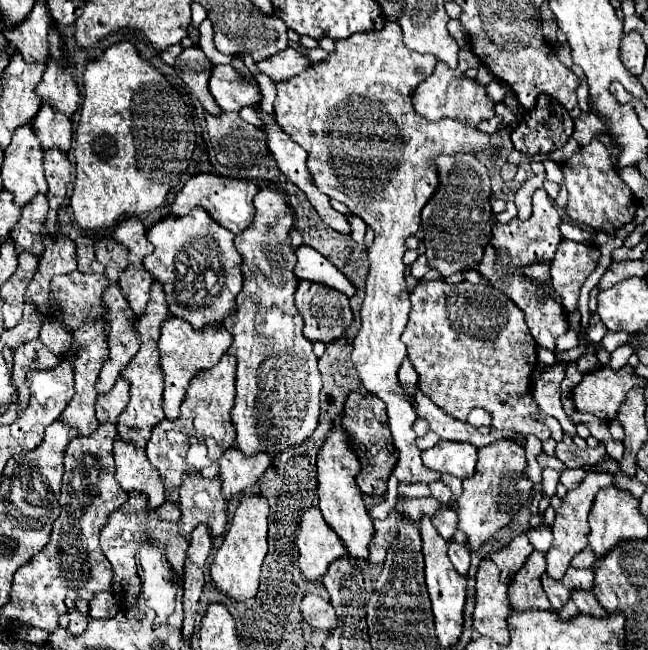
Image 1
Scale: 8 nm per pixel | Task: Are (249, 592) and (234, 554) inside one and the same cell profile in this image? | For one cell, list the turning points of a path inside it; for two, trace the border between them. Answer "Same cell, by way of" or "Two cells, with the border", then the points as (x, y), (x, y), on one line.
Same cell, by way of (237, 573)

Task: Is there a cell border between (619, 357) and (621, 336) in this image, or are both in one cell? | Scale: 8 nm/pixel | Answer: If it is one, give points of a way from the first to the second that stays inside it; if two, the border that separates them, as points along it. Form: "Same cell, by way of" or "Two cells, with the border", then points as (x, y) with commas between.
Two cells, with the border (610, 355), (614, 351), (616, 351), (618, 347), (630, 344)

